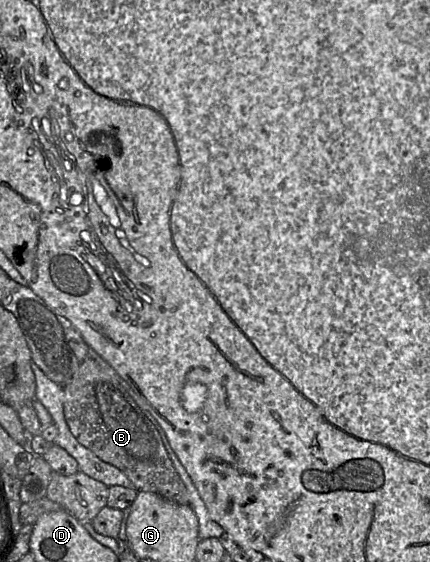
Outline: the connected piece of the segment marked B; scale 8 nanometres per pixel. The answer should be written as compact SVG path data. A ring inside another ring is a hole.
M90 350L72 379L64 386L63 413L76 440L102 461L121 470L137 491L147 491L181 505L189 505L188 492L173 467L151 414L118 387L118 374Z

